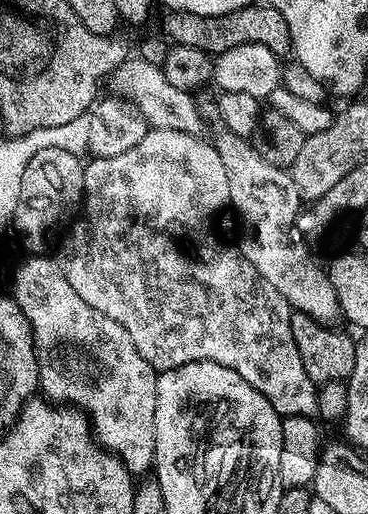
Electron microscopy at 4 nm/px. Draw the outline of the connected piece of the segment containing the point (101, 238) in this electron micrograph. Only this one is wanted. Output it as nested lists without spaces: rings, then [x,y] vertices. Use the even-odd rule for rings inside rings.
[[[148,128],[137,147],[112,157],[91,157],[83,171],[81,216],[59,249],[63,258],[57,268],[89,307],[125,327],[133,347],[156,371],[190,361],[221,363],[261,391],[283,417],[314,418],[317,392],[293,343],[291,304],[240,257],[238,248],[226,249],[215,238],[215,216],[231,199],[229,179],[214,144],[203,140],[185,131]]]

